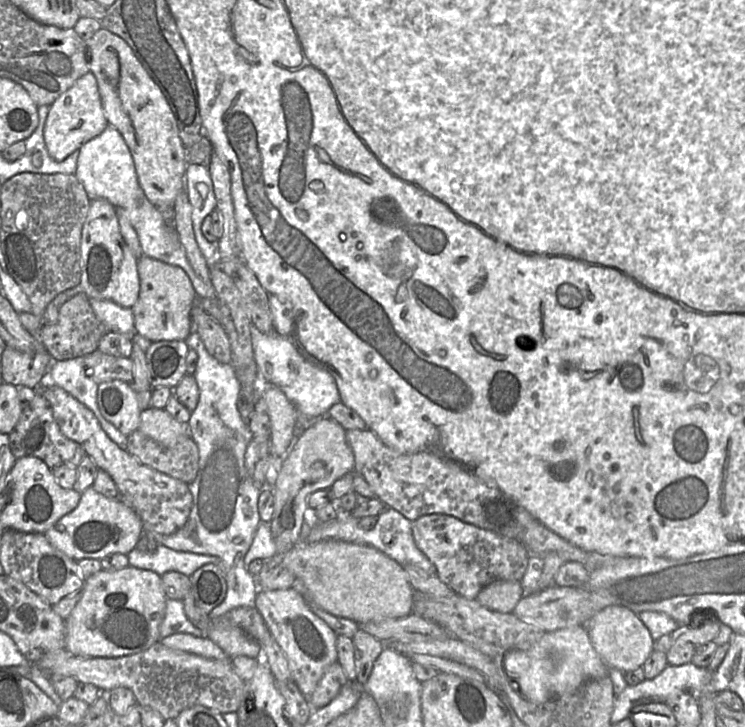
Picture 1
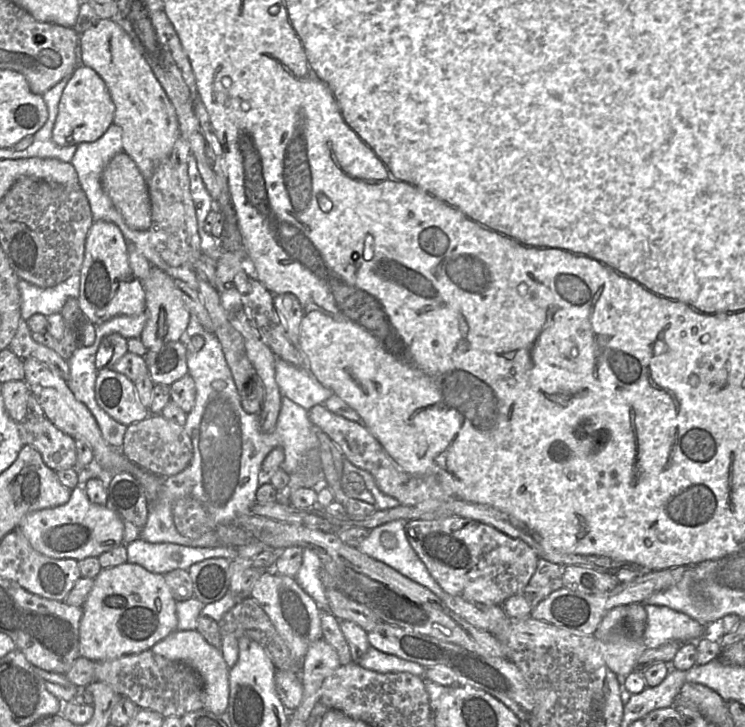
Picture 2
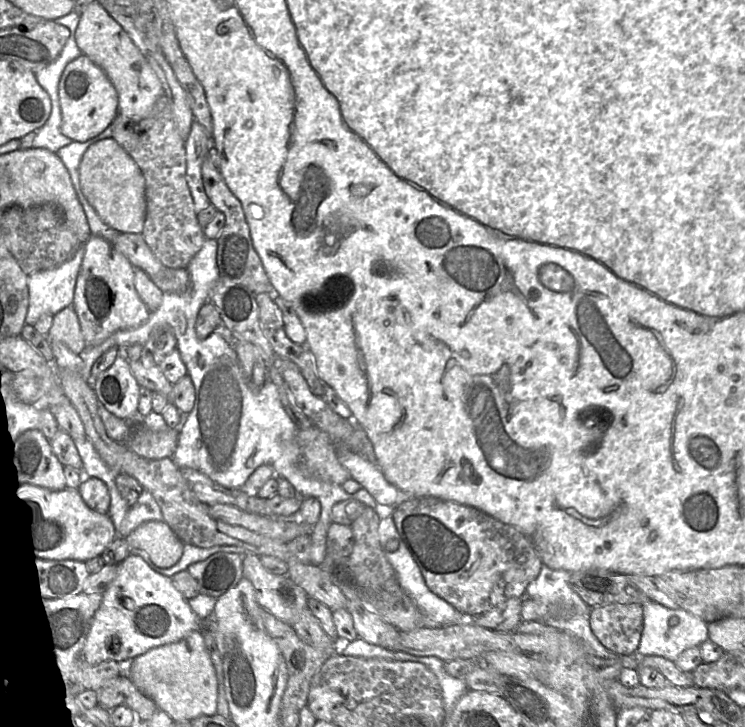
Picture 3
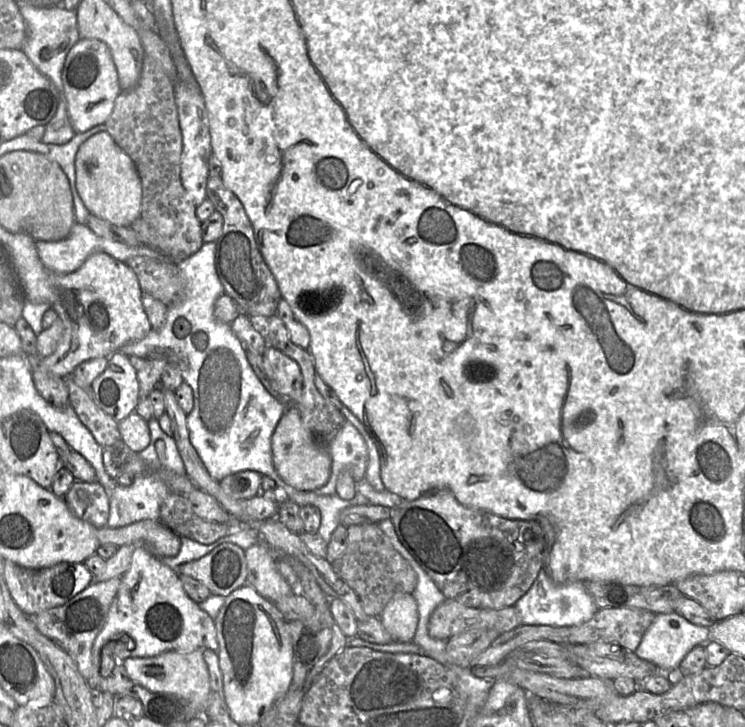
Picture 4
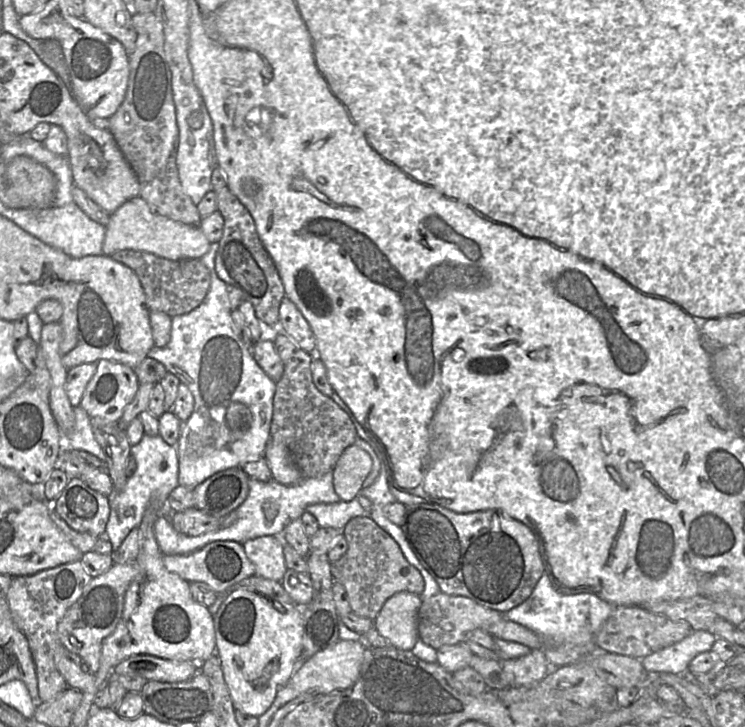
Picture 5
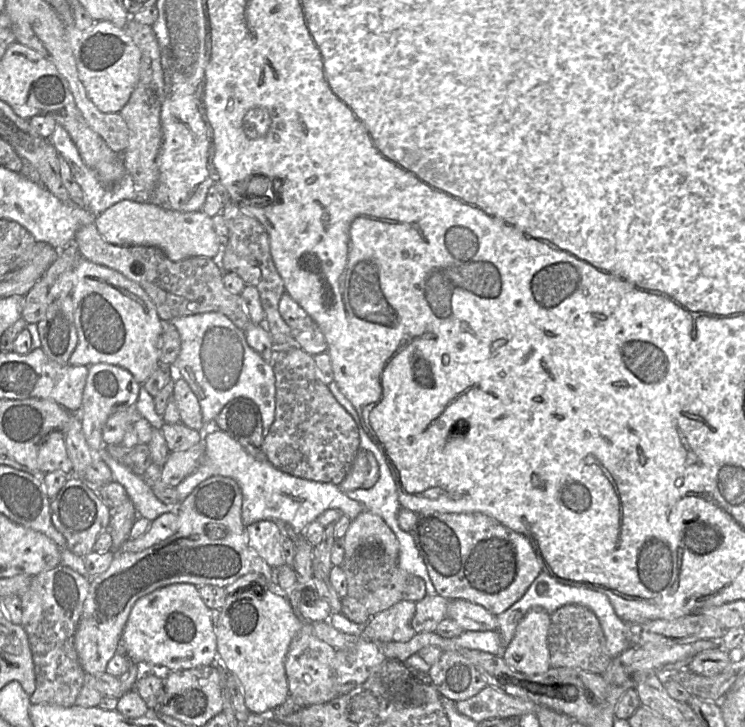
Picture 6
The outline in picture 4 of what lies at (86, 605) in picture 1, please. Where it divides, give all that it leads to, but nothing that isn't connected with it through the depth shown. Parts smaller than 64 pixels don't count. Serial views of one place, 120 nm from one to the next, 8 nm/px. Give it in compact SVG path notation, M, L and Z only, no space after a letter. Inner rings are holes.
M146 543L137 544L128 570L121 576L120 586L111 604L103 628L92 646L92 672L86 680L90 689L100 689L101 656L103 647L114 642L116 664L129 657L153 657L167 651L188 653L196 649L209 648L218 651L214 620L186 594L179 579L179 573L163 564L145 548Z

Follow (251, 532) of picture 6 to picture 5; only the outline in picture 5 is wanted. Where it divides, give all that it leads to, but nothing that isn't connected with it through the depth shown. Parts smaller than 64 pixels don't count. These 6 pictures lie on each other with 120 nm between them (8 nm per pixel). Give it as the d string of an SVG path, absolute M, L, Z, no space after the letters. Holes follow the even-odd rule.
M266 535L243 543L247 558L255 567L255 575L281 582L287 567L281 536Z

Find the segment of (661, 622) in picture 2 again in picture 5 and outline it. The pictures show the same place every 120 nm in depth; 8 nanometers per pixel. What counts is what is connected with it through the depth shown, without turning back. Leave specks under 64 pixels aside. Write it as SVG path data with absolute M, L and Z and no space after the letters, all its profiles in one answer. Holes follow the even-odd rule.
M692 630L681 641L641 659L648 672L680 674L698 654L710 651L716 636L706 630Z

